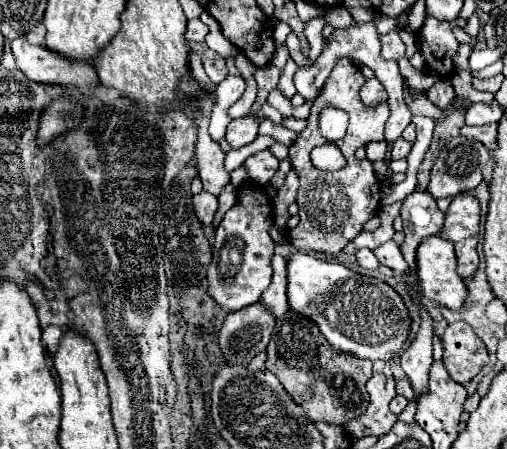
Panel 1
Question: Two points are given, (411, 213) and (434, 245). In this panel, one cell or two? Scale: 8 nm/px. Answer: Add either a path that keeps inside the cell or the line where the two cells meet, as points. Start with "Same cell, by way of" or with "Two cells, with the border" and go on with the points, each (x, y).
Two cells, with the border (419, 292), (419, 287), (417, 285), (416, 279), (417, 248), (425, 238), (428, 238), (429, 236), (439, 235)

